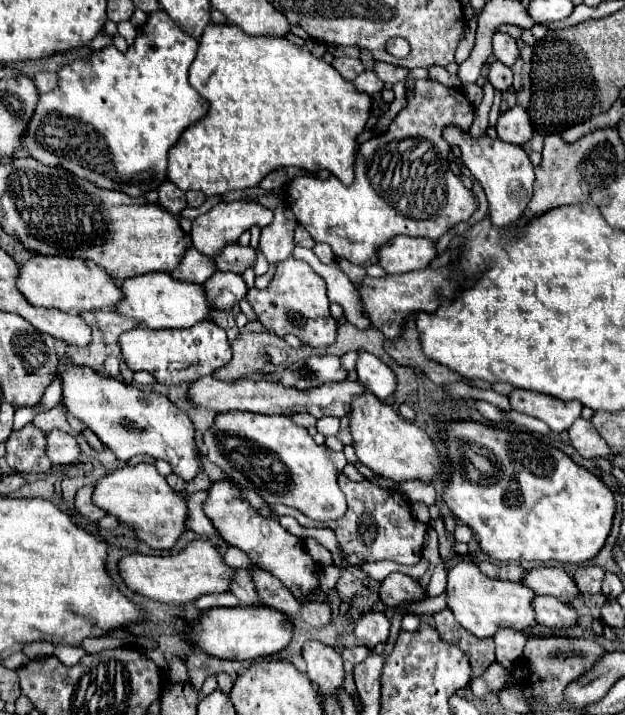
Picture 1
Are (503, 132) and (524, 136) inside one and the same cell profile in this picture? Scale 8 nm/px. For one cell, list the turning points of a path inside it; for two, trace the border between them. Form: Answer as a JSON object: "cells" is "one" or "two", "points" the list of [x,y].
{"cells":"one","points":[[514,138]]}

